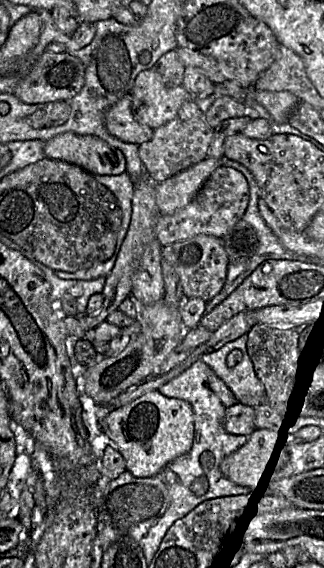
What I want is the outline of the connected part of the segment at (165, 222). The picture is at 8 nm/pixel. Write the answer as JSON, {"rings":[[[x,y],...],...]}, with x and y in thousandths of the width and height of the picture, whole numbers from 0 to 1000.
{"rings":[[[685,290],[651,305],[577,363],[531,377],[494,379],[481,396],[481,417],[503,435],[611,412],[688,419],[756,379],[769,349],[769,327],[753,308],[728,298]]]}

